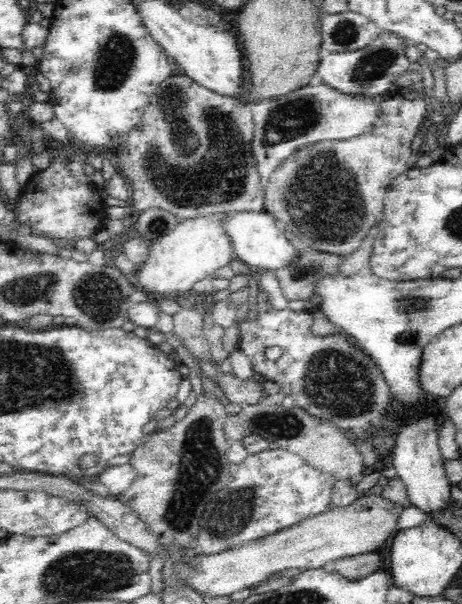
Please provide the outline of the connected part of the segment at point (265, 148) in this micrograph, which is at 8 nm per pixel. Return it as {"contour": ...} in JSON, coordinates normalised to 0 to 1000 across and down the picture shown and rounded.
{"contour":[[[669,141],[617,161],[543,174],[552,210],[548,227],[539,233],[539,247],[552,263],[552,280],[565,293],[565,313],[574,316],[574,323],[587,306],[591,286],[600,286],[600,280],[617,267],[626,267],[626,260],[686,233],[751,233],[755,227],[786,224],[807,207],[812,177],[812,167],[742,157],[703,141]]]}

